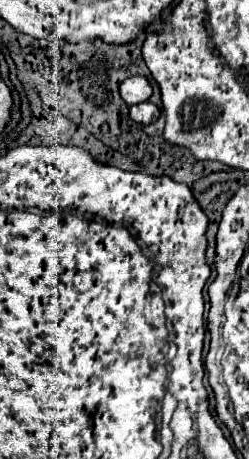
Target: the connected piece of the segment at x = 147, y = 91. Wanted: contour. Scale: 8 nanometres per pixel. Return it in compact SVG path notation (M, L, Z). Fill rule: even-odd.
M130 76L120 84L120 94L128 106L146 102L152 96L152 86L144 76Z

